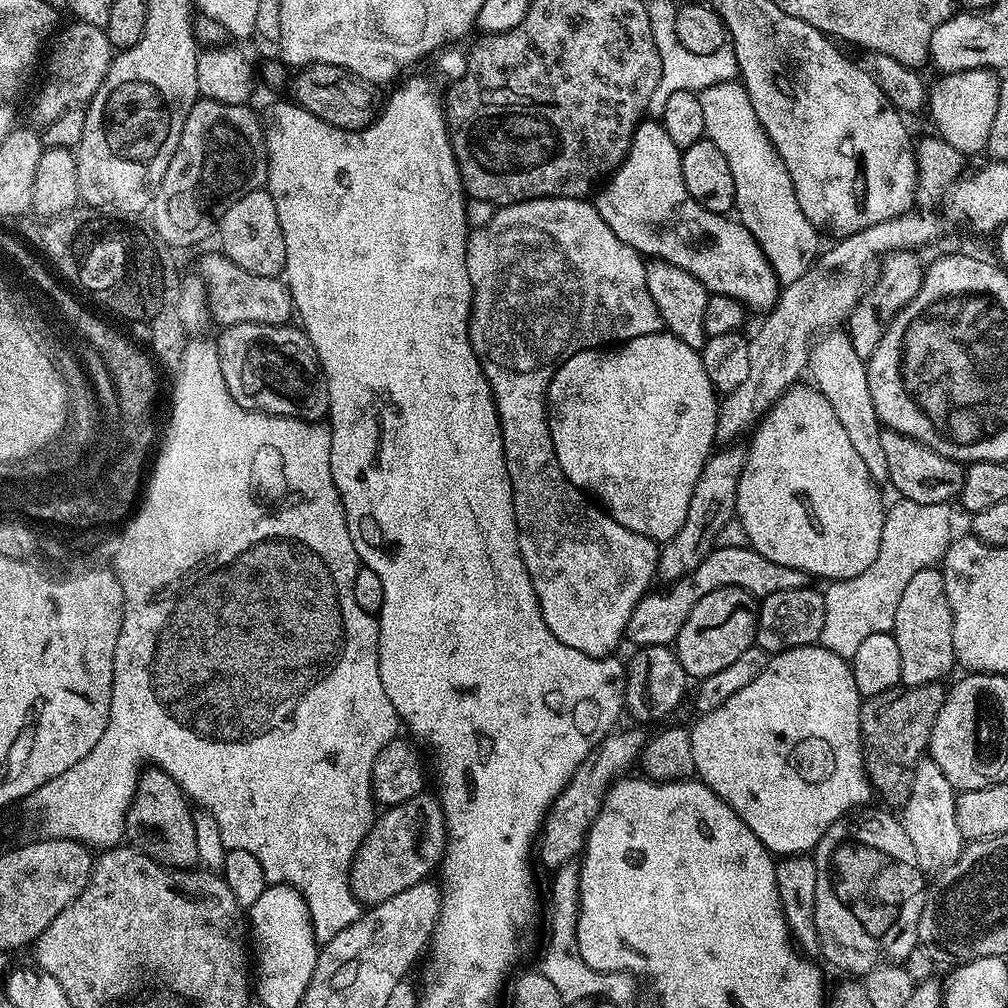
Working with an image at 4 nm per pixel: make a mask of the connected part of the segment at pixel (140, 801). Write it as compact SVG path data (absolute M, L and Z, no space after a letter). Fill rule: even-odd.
M163 774L155 775L145 775L137 783L136 795L131 808L128 809L127 835L136 839L134 844L139 851L151 856L165 869L192 868L201 859L195 841L193 809L184 793L180 791L180 785L173 784Z

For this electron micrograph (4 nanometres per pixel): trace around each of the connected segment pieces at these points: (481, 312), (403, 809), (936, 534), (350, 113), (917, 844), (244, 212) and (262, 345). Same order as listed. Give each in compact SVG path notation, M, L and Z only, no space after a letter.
M546 198L545 200L523 200L520 204L506 204L493 211L485 228L473 227L468 234L468 243L464 245L464 269L468 271L470 286L472 287L472 314L468 317L468 342L472 346L472 353L480 364L480 371L484 373L489 388L496 402L496 418L499 421L500 438L504 441L504 465L508 471L508 481L512 484L512 505L516 515L516 531L520 537L520 557L530 574L530 582L534 586L534 594L538 606L542 610L542 618L558 638L566 646L578 650L587 656L608 658L625 639L628 630L628 619L641 598L649 591L652 576L657 575L656 562L658 559L658 544L648 536L632 532L627 526L619 524L612 515L599 503L584 500L585 493L577 488L564 476L559 466L559 458L555 454L554 442L548 428L548 409L546 397L548 384L554 374L560 369L565 360L574 354L588 349L601 349L612 346L617 342L642 338L644 335L654 335L664 328L664 319L660 317L658 306L654 306L654 298L650 298L650 290L646 286L645 263L639 261L639 253L629 244L623 244L606 226L606 222L598 214L595 203L584 198Z
M416 802L394 804L383 809L369 827L364 841L348 867L348 885L362 906L375 906L421 883L424 860L420 857L420 808Z
M903 498L887 509L882 526L878 554L858 574L849 580L838 580L827 585L824 597L824 621L819 643L834 654L852 658L871 636L891 633L898 602L918 570L931 568L943 561L944 553L954 533L948 525L948 508L943 504L919 504Z
M309 64L308 67L301 68L295 73L290 86L296 94L295 103L310 114L314 114L319 123L329 124L344 132L359 132L380 115L381 89L366 78L356 76L345 68L329 64Z
M920 758L916 769L911 769L912 785L908 788L908 797L904 800L904 816L902 823L910 842L914 846L914 854L925 873L935 874L944 865L960 855L964 844L960 829L956 826L954 809L956 806L957 789L942 774L942 770L931 758Z
M249 190L233 199L225 208L218 225L219 247L225 256L228 256L242 270L250 270L250 274L279 277L284 272L286 262L286 242L282 234L282 226L278 222L278 210L274 206L274 198L266 190Z
M229 324L214 341L220 373L243 408L312 422L328 416L328 390L307 332L288 324Z

